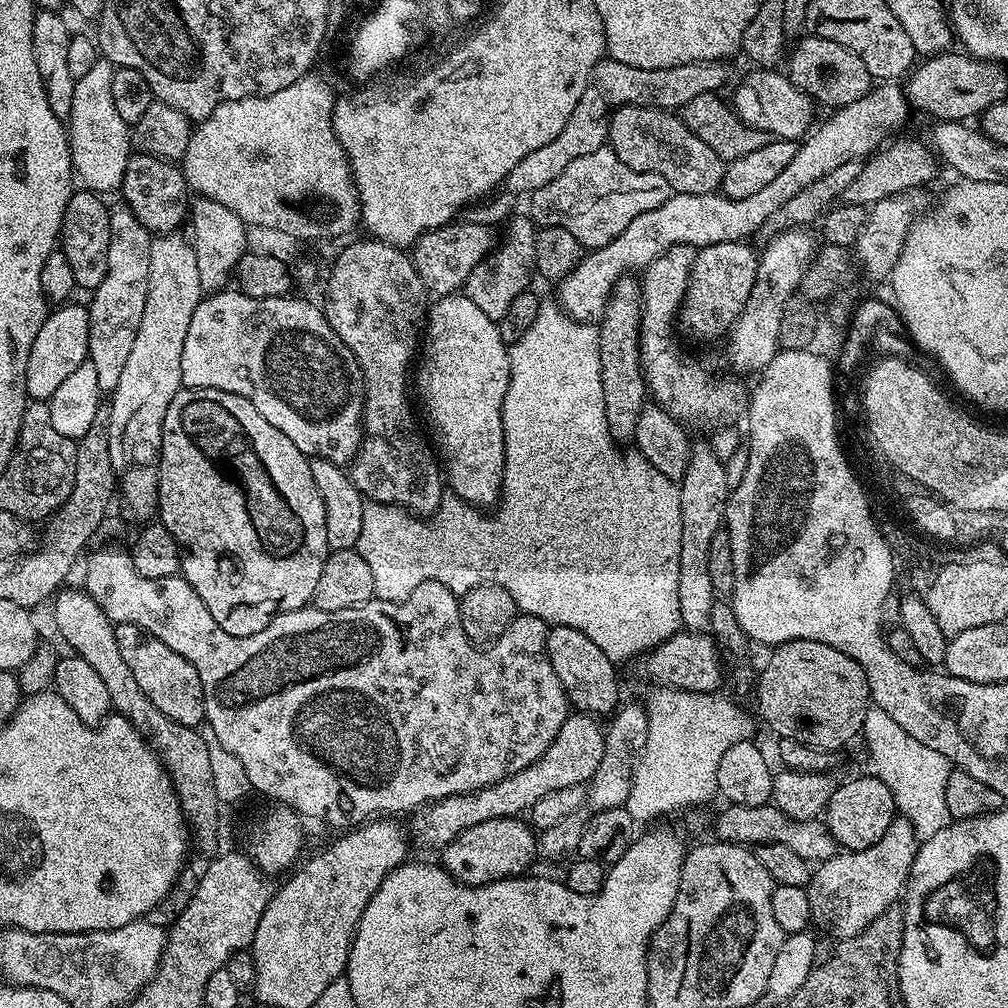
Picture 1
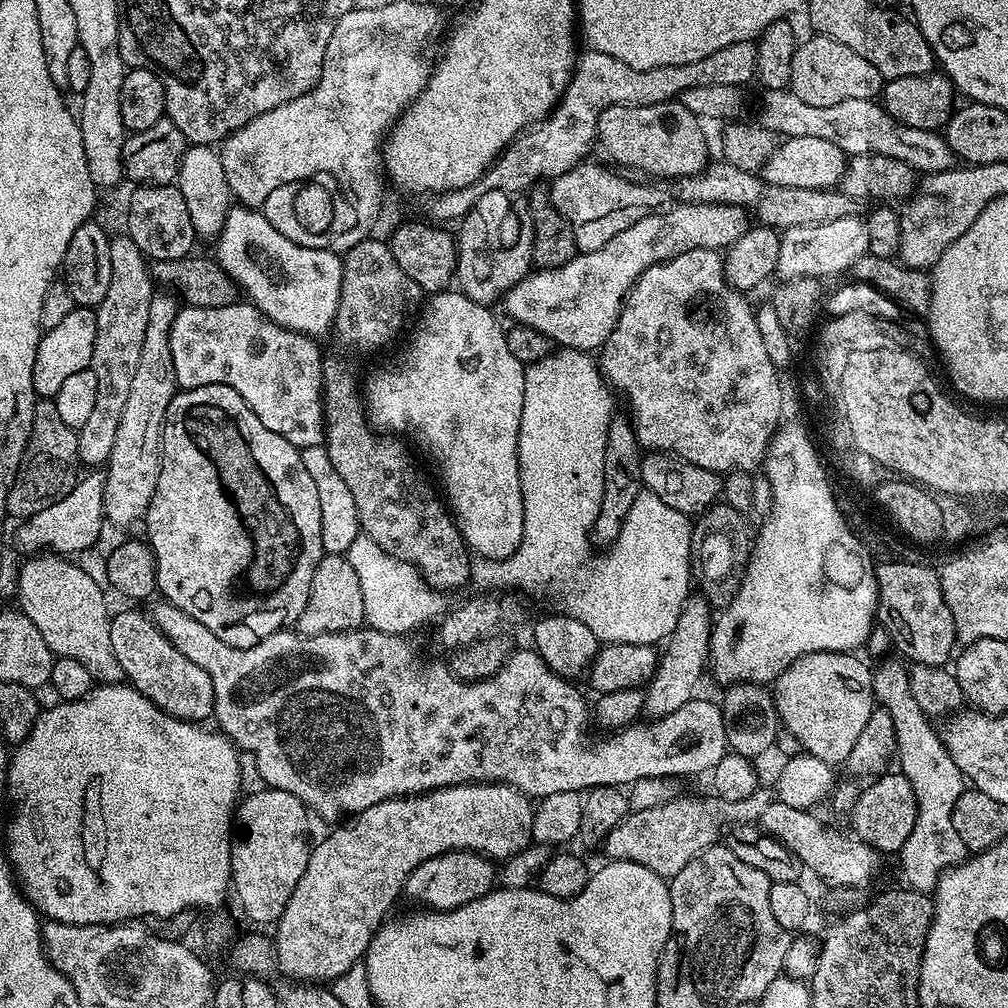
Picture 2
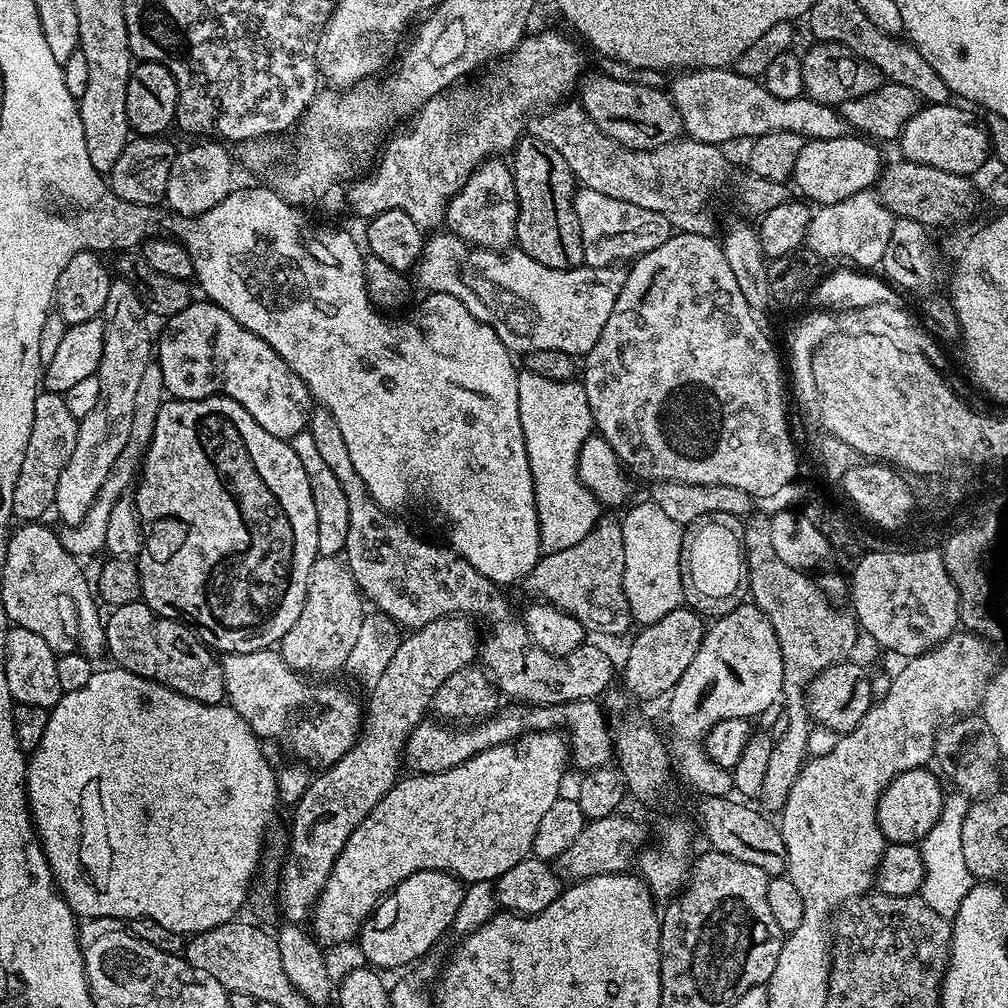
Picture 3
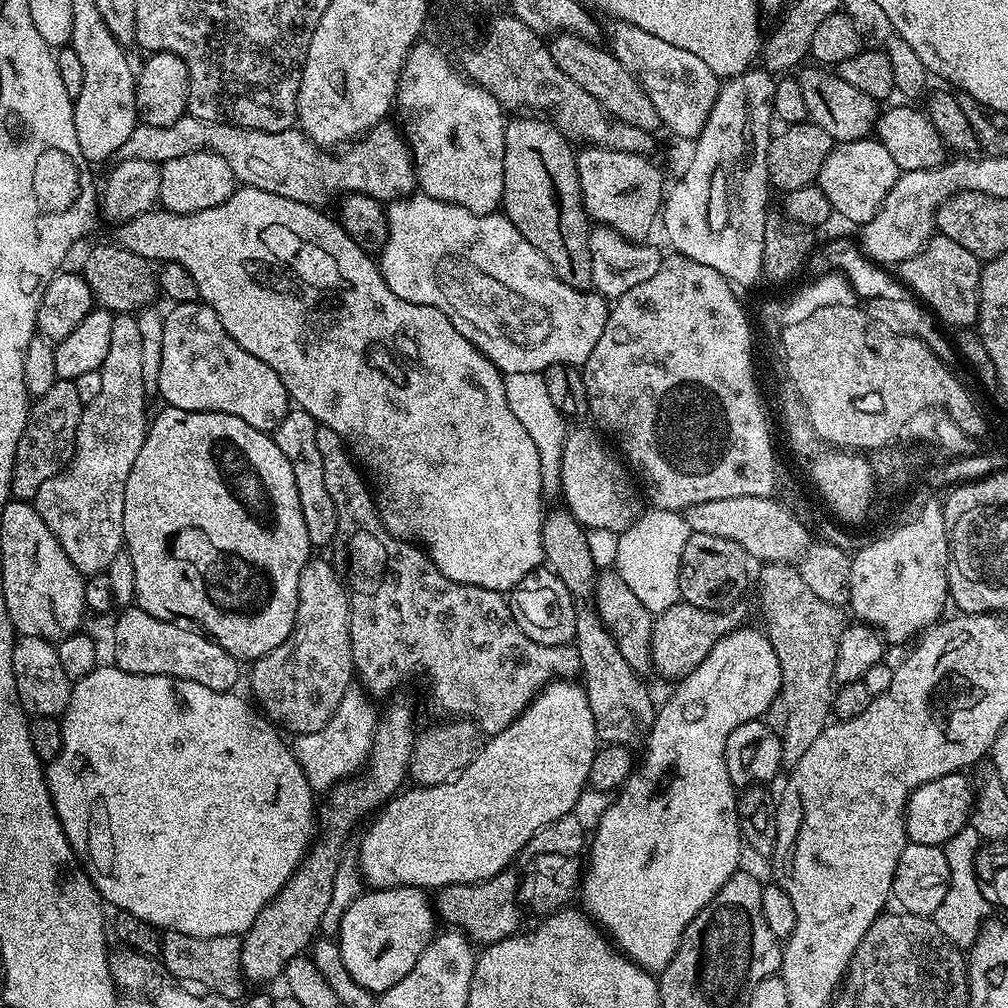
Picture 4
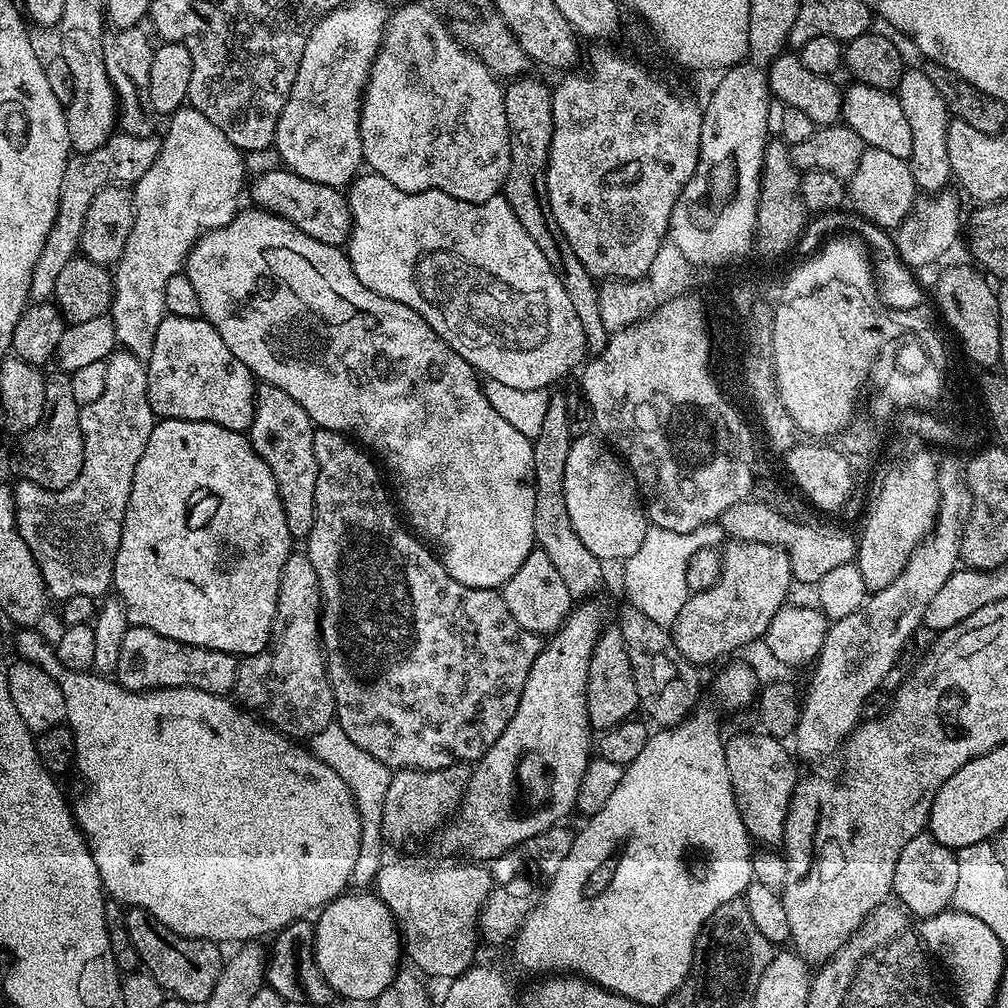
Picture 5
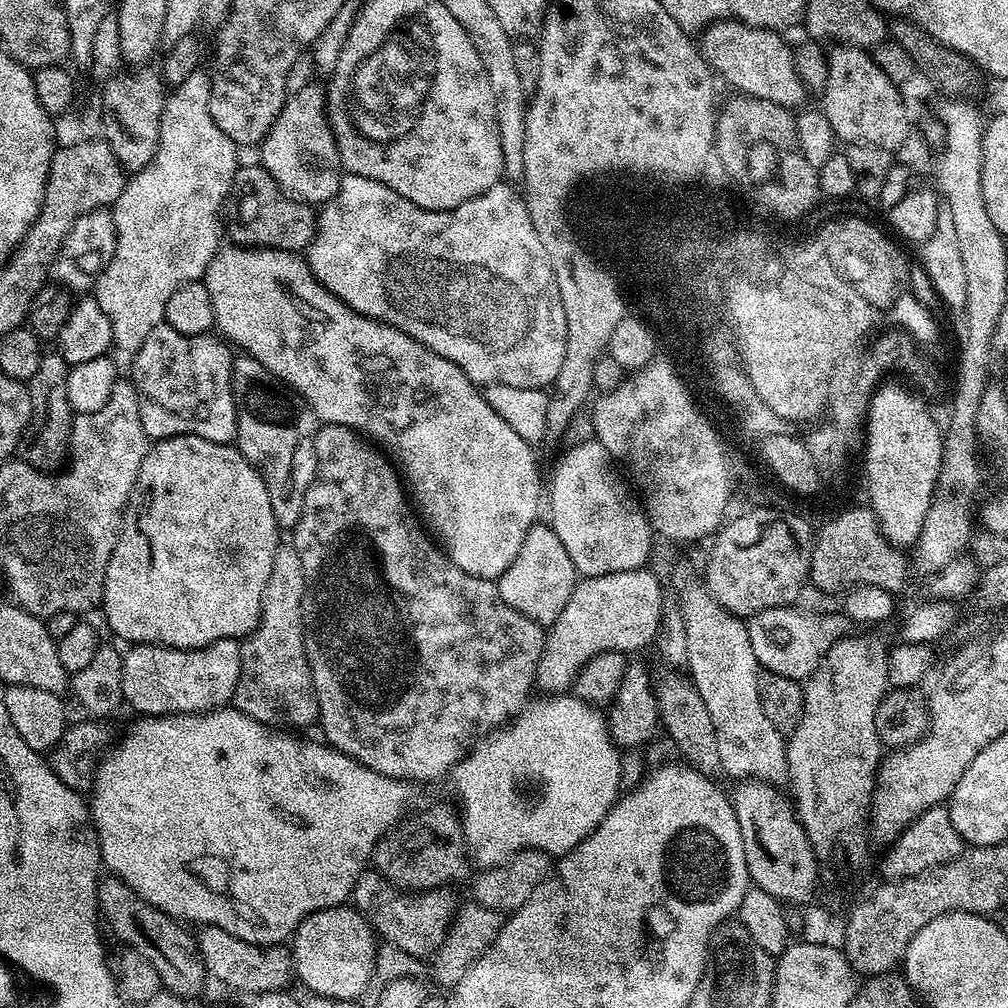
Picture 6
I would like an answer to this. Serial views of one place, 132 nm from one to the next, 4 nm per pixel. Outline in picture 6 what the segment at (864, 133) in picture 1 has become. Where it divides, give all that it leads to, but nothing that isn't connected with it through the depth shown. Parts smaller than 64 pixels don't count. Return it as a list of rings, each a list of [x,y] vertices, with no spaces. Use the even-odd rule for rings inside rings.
[[[358,174],[341,175],[340,185],[327,204],[319,209],[316,221],[316,236],[306,249],[306,259],[310,270],[316,275],[324,287],[344,304],[349,304],[356,312],[371,316],[373,320],[381,320],[384,324],[393,324],[416,340],[421,340],[426,347],[434,350],[434,354],[442,354],[442,358],[452,360],[470,378],[473,384],[505,384],[506,386],[522,386],[523,388],[543,388],[556,383],[558,370],[562,370],[562,358],[566,358],[566,310],[562,310],[562,298],[558,294],[558,282],[554,278],[554,270],[550,266],[550,258],[546,254],[546,246],[538,238],[538,230],[534,230],[534,222],[530,222],[530,214],[524,205],[524,197],[512,188],[508,182],[490,186],[478,198],[470,198],[470,202],[462,202],[462,206],[450,210],[426,210],[422,206],[414,206],[402,194],[390,190],[390,186],[382,186],[382,182],[374,182],[370,178],[362,178]]]

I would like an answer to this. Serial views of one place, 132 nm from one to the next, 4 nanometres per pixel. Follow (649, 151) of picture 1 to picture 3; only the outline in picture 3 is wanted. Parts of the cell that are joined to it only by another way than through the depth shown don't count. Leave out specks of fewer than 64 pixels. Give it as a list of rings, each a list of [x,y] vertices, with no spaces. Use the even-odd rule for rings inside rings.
[[[603,74],[595,75],[589,75],[583,81],[578,100],[584,105],[586,114],[590,114],[594,126],[602,130],[602,134],[634,150],[654,150],[658,146],[666,146],[681,139],[684,123],[678,114],[676,103],[665,89],[652,89],[634,82],[616,81]]]

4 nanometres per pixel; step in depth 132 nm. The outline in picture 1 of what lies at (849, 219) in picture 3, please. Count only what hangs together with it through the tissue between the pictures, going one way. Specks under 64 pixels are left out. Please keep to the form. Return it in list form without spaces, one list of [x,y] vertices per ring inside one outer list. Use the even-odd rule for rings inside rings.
[[[792,226],[784,231],[788,232],[778,233],[765,246],[764,252],[762,248],[759,253],[760,261],[750,298],[746,298],[742,314],[736,318],[735,324],[727,333],[728,364],[736,372],[759,373],[781,351],[778,330],[782,326],[782,306],[797,295],[799,282],[813,257],[817,255],[816,240],[808,233],[811,231],[800,226]]]

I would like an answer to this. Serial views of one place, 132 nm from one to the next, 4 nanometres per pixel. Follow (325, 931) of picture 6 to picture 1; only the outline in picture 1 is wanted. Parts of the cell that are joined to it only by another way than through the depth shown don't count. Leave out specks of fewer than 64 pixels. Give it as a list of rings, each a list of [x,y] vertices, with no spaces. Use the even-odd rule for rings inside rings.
[[[515,816],[490,818],[470,826],[454,842],[450,842],[439,853],[439,863],[459,884],[468,884],[471,888],[499,880],[511,880],[514,876],[523,876],[538,856],[538,836],[523,819]]]

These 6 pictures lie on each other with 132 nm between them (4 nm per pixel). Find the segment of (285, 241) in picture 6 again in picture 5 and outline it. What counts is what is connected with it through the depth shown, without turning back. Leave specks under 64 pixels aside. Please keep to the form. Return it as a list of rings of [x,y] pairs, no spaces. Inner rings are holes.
[[[278,166],[269,172],[259,173],[251,181],[251,203],[255,207],[263,208],[266,212],[273,212],[276,216],[286,218],[302,234],[310,234],[310,238],[318,238],[318,242],[326,242],[337,246],[348,243],[348,235],[352,233],[352,211],[348,205],[347,195],[339,188],[322,186],[322,182],[310,182],[298,174],[289,172],[287,168]]]

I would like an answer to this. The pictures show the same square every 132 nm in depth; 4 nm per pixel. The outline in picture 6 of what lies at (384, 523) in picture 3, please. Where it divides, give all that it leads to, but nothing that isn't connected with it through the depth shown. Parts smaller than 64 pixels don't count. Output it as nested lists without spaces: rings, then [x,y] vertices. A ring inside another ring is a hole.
[[[321,423],[316,429],[314,450],[316,473],[310,482],[310,490],[306,490],[306,502],[302,502],[302,518],[298,518],[290,542],[298,550],[298,558],[302,558],[304,571],[304,645],[320,707],[318,726],[324,731],[324,740],[331,747],[347,756],[353,756],[360,764],[378,774],[409,782],[440,780],[443,776],[445,779],[452,767],[464,759],[477,742],[483,740],[489,732],[495,732],[507,724],[529,703],[533,695],[531,692],[534,692],[538,662],[544,649],[545,629],[538,622],[526,618],[526,614],[518,614],[514,606],[509,606],[502,599],[496,580],[466,574],[466,570],[458,567],[437,547],[433,537],[422,527],[402,487],[397,469],[379,447],[373,446],[353,428]]]

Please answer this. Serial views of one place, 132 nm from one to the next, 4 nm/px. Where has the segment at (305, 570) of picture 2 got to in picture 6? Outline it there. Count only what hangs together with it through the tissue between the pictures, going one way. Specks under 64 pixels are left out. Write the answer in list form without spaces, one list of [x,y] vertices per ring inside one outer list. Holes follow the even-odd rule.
[[[171,436],[155,441],[142,458],[136,485],[128,500],[128,509],[124,511],[124,525],[120,528],[120,537],[116,540],[110,562],[106,566],[102,609],[108,619],[109,630],[128,640],[129,645],[161,644],[167,648],[204,648],[219,640],[239,641],[251,636],[252,631],[260,625],[262,598],[266,582],[270,582],[270,566],[274,566],[274,554],[282,543],[280,536],[282,530],[276,525],[274,510],[270,507],[270,494],[266,494],[266,482],[262,482],[258,470],[240,452],[239,447],[210,442],[197,436]]]

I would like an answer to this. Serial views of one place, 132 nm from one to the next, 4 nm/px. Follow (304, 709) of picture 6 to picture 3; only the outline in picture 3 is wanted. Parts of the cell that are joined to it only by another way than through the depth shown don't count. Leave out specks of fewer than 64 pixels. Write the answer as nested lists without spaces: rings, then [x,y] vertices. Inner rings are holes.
[[[340,556],[316,557],[314,566],[310,566],[310,578],[306,582],[306,602],[302,602],[302,614],[298,622],[286,630],[278,645],[280,657],[294,669],[308,678],[332,678],[336,671],[344,668],[346,658],[350,658],[350,649],[356,644],[362,631],[362,618],[366,611],[366,601],[360,595],[360,587],[354,582],[352,572]]]

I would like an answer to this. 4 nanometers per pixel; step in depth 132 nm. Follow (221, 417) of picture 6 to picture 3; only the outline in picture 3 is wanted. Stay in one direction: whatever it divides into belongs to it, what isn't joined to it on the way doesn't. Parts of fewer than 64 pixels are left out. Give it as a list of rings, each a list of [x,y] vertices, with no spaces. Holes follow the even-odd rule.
[[[193,302],[166,320],[154,356],[162,370],[165,393],[174,400],[201,400],[225,395],[234,398],[262,426],[291,441],[305,431],[314,401],[306,382],[258,334],[246,330],[226,310],[211,302]]]

